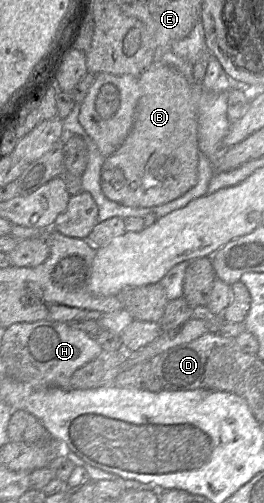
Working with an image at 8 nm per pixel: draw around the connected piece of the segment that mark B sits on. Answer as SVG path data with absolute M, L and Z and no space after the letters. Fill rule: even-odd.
M154 61L139 77L139 85L141 95L138 100L135 118L131 131L121 144L121 146L111 155L105 157L100 174L100 186L103 194L109 200L116 202L126 207L153 207L166 204L177 199L185 194L189 189L194 187L198 179L198 161L199 161L199 146L198 146L198 117L196 110L191 101L191 84L175 69L163 63ZM148 160L153 160L153 165L147 166Z

